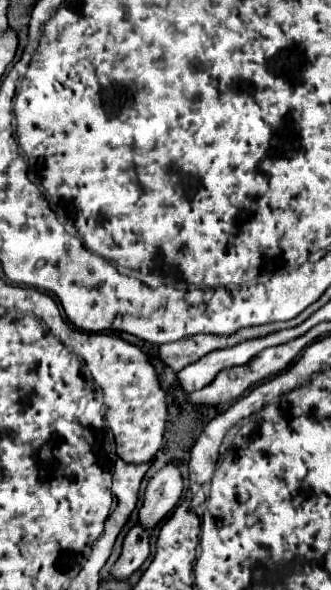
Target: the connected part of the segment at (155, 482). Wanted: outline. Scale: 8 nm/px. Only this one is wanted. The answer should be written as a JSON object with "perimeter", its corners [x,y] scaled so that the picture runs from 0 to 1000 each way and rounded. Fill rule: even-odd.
{"perimeter":[[[529,786],[492,790],[456,814],[420,864],[420,885],[438,895],[468,895],[498,871],[529,861],[553,834],[553,807]]]}

